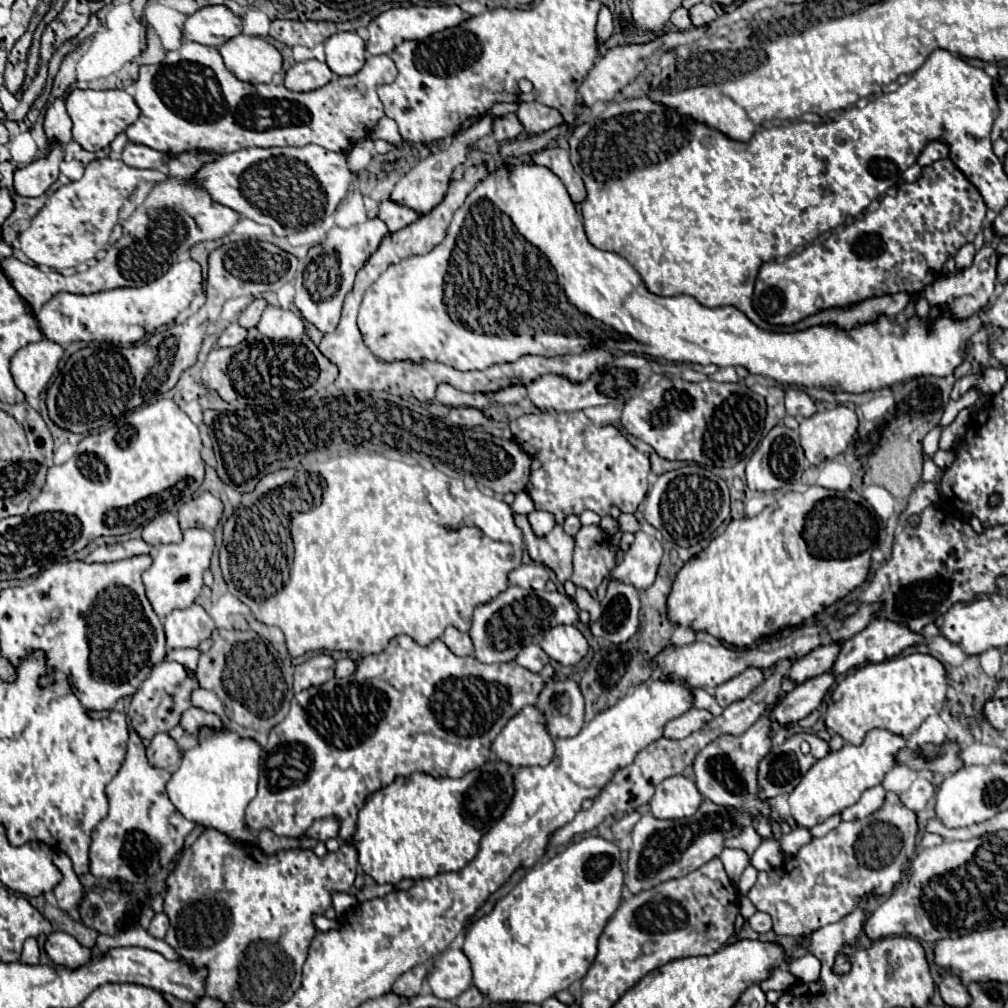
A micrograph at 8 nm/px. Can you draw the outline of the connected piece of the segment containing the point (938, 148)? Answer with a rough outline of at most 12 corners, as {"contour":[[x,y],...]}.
{"contour":[[931,142],[921,152],[917,164],[931,166],[949,156],[949,146]]}

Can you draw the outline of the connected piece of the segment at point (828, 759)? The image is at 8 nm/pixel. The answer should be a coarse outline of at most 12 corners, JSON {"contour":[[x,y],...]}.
{"contour":[[873,728],[817,760],[789,794],[799,828],[855,804],[895,766],[901,736]]}

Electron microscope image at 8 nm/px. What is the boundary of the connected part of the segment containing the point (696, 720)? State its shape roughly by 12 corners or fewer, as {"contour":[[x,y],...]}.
{"contour":[[691,708],[671,720],[663,736],[685,738],[699,730],[709,718],[707,710]]}

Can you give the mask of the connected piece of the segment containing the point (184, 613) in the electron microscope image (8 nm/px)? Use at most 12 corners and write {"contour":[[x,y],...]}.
{"contour":[[199,604],[165,618],[167,648],[197,648],[211,636]]}

